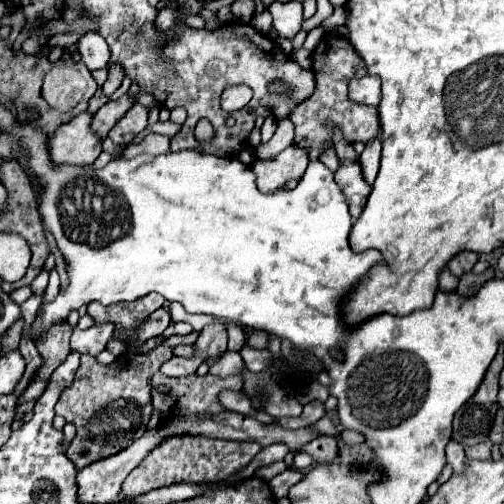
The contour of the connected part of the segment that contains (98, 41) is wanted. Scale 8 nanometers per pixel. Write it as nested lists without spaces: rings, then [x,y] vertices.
[[[91,32],[79,40],[79,52],[89,70],[99,70],[109,64],[109,46],[101,34]]]

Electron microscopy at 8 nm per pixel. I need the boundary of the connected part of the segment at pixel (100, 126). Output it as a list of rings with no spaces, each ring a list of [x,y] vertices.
[[[125,94],[121,96],[119,100],[111,100],[107,102],[93,118],[93,130],[101,136],[101,138],[107,138],[107,132],[119,122],[121,116],[125,116],[125,112],[129,112],[129,108],[133,106],[133,100]]]

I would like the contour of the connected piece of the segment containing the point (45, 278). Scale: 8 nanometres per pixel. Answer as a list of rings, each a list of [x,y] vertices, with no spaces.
[[[43,270],[43,272],[31,282],[31,290],[33,290],[33,294],[43,296],[43,294],[45,294],[45,288],[47,288],[47,282],[49,282],[49,272]]]

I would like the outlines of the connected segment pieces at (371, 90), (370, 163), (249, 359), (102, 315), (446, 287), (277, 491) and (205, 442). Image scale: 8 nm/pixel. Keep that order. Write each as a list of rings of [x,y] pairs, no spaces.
[[[363,76],[349,82],[349,100],[357,104],[377,106],[381,102],[381,78]]]
[[[377,136],[377,138],[373,138],[373,142],[365,144],[363,154],[359,156],[359,162],[363,166],[363,176],[369,184],[375,182],[375,176],[379,172],[379,158],[381,158],[381,140]]]
[[[245,344],[239,353],[247,369],[253,373],[266,371],[273,364],[268,350],[256,350]]]
[[[147,294],[135,302],[119,302],[113,306],[101,306],[99,302],[91,302],[87,306],[87,314],[97,322],[113,322],[115,324],[115,340],[121,340],[123,336],[127,336],[129,330],[141,326],[141,322],[145,320],[145,316],[151,316],[151,312],[155,312],[157,308],[161,308],[165,304],[165,298],[161,298],[161,294]]]
[[[443,270],[443,272],[441,272],[439,290],[441,290],[441,292],[455,292],[455,290],[457,290],[457,278],[455,278],[449,270]]]
[[[285,470],[285,472],[281,472],[281,474],[277,474],[271,482],[269,482],[269,486],[271,486],[271,490],[273,490],[273,494],[277,496],[277,498],[287,498],[287,494],[289,494],[289,488],[293,486],[293,484],[297,484],[297,482],[301,482],[301,478],[305,476],[305,472],[299,472],[299,470]]]
[[[177,436],[165,440],[157,446],[123,482],[123,494],[139,496],[149,490],[169,486],[175,482],[217,482],[239,472],[243,466],[253,460],[253,456],[261,450],[257,442],[229,442],[229,440],[213,440],[201,436]]]

